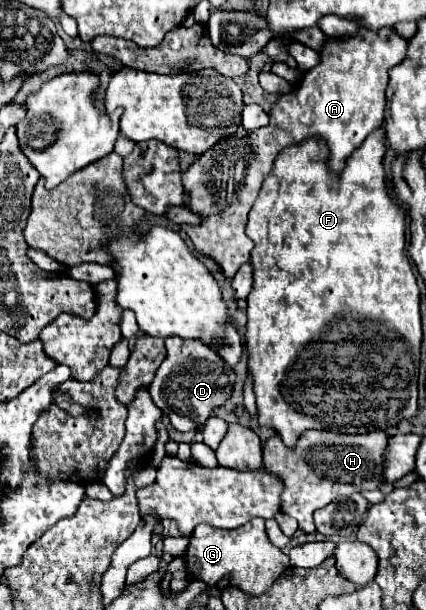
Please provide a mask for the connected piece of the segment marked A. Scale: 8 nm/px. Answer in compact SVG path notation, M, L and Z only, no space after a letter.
M358 24L358 30L354 34L344 34L344 36L328 36L324 40L324 46L320 50L320 60L314 68L302 74L298 84L294 84L294 90L288 94L282 94L278 102L270 110L270 124L264 128L258 128L254 132L246 132L244 128L238 128L238 132L230 138L224 138L202 154L198 162L194 162L188 172L182 174L182 182L186 186L186 192L190 194L190 210L194 214L202 216L200 226L182 226L184 232L190 236L196 252L214 258L224 274L232 278L240 264L250 262L250 252L252 252L252 242L246 236L244 228L248 222L248 212L258 196L258 190L264 182L264 178L272 170L272 162L276 154L290 144L302 142L304 138L310 136L322 136L326 144L330 146L330 168L334 172L340 172L344 168L346 158L364 142L364 138L380 128L384 124L384 108L386 108L386 86L388 86L388 70L396 64L400 64L406 58L406 48L408 40L400 36L394 28L380 28L380 30L370 30Z

